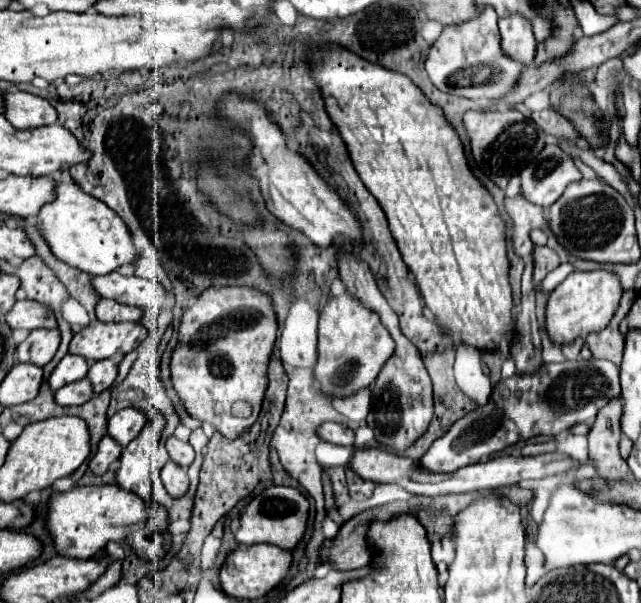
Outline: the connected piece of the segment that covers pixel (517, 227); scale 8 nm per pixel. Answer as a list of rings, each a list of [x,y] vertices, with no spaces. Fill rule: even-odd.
[[[514,196],[504,200],[506,212],[512,218],[512,246],[517,256],[526,260],[531,254],[531,248],[527,249],[523,238],[529,238],[529,232],[533,228],[547,230],[548,220],[542,207],[524,202],[524,198]],[[527,234],[527,235],[524,235]]]

